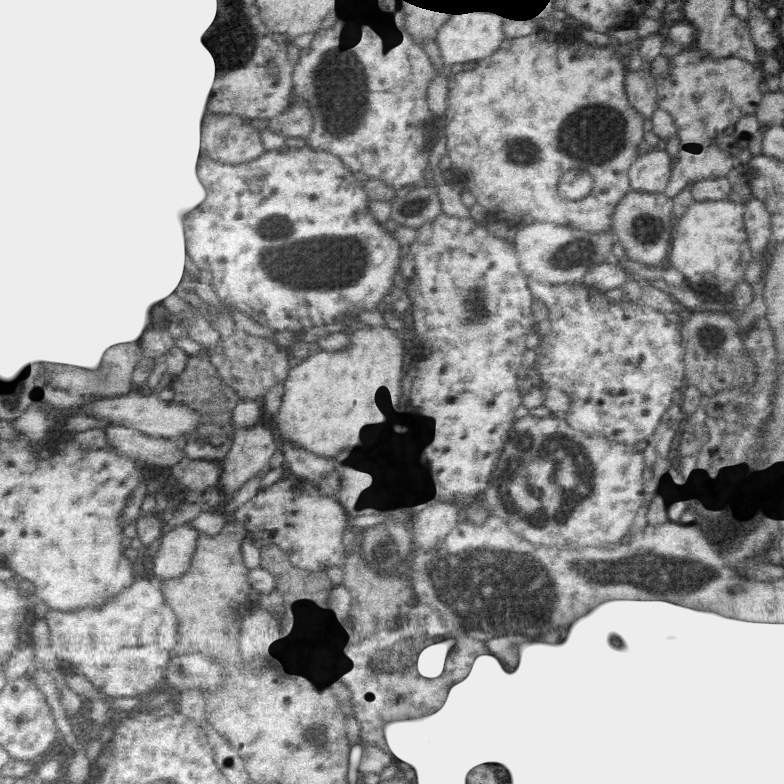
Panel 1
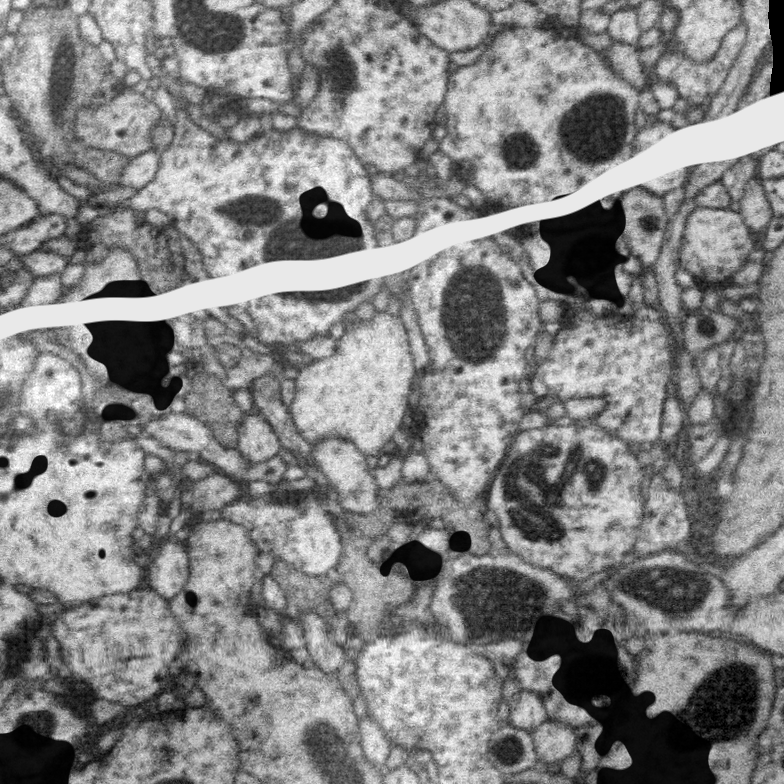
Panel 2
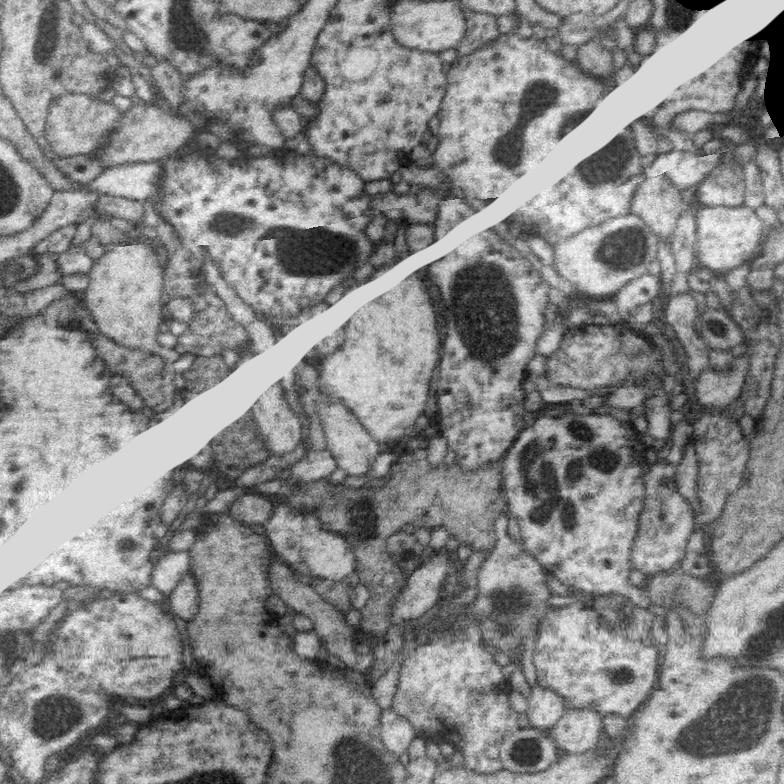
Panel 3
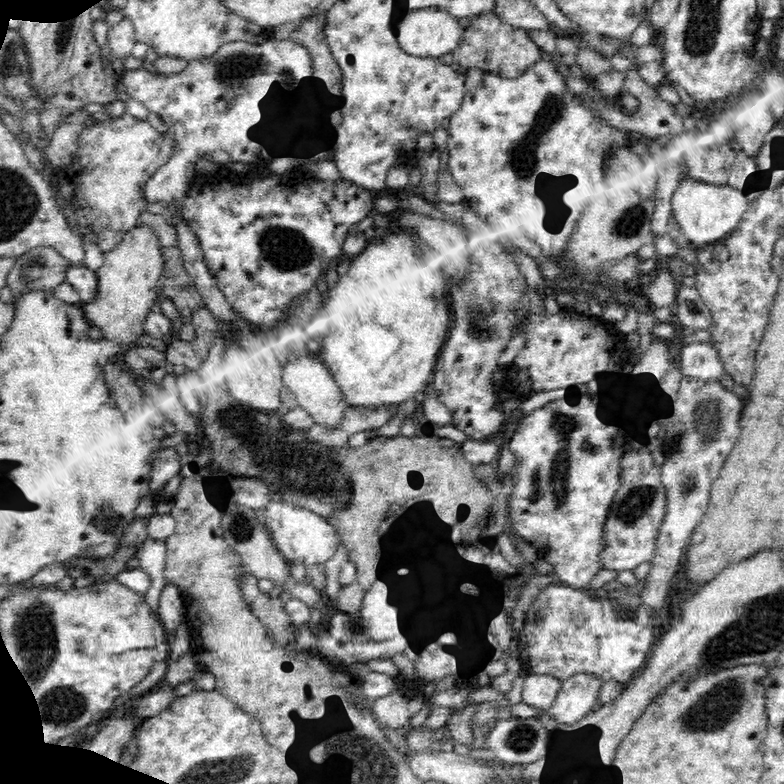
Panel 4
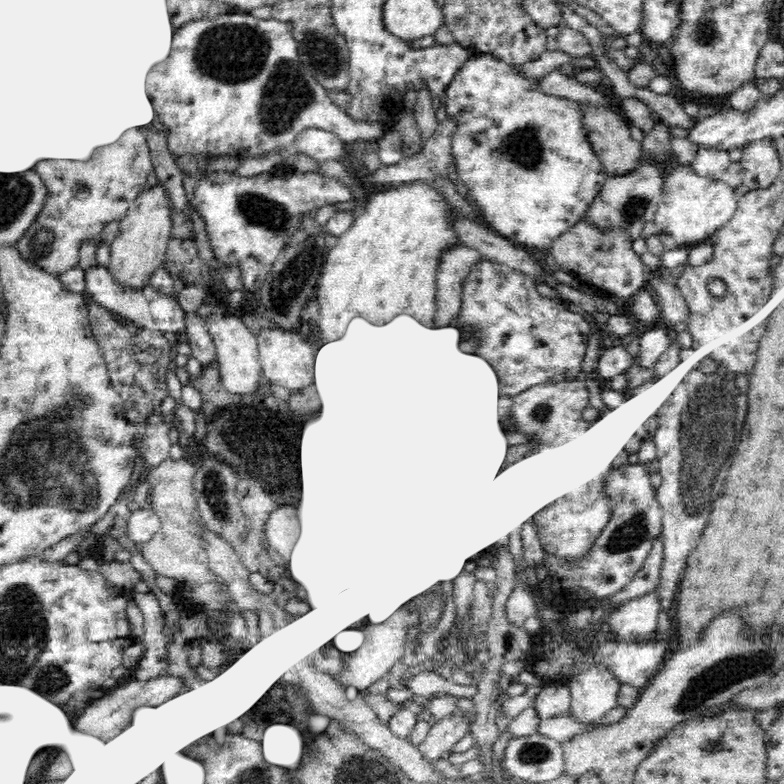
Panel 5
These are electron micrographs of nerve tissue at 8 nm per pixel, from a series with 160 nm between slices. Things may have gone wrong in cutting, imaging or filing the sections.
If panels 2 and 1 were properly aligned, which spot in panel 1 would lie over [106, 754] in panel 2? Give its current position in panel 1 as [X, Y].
[103, 744]

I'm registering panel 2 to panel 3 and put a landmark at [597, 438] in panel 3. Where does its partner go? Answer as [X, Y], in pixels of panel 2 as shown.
[585, 445]

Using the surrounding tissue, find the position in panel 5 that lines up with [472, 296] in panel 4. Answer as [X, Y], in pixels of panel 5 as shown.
[455, 284]

